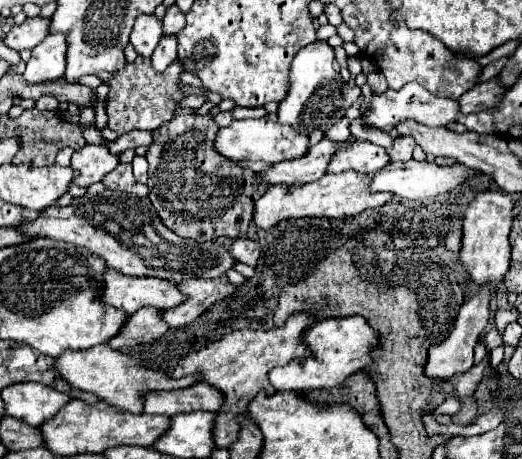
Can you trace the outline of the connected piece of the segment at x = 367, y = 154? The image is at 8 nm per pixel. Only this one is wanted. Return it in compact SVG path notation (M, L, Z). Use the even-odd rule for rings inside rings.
M354 140L348 150L338 150L328 164L328 174L340 174L344 170L356 170L374 174L390 162L390 156L384 148L374 146L370 142Z

